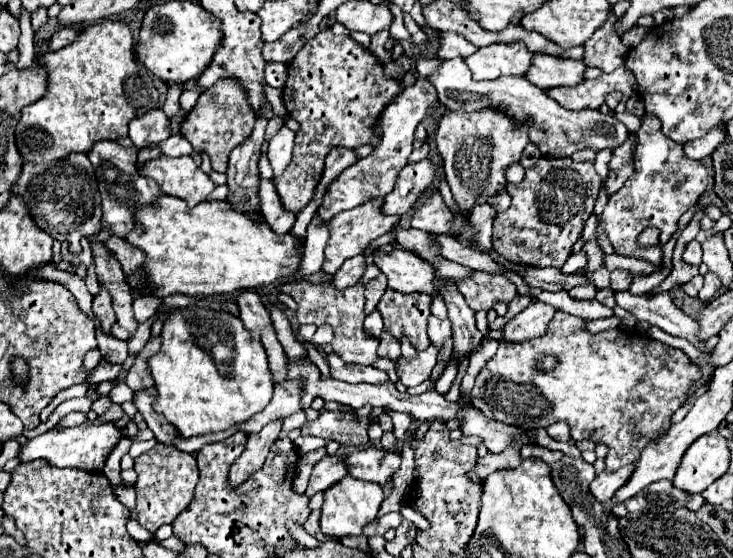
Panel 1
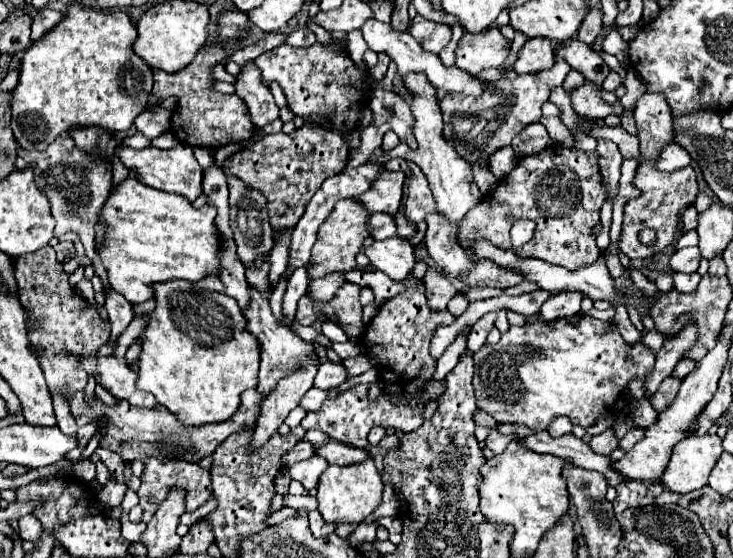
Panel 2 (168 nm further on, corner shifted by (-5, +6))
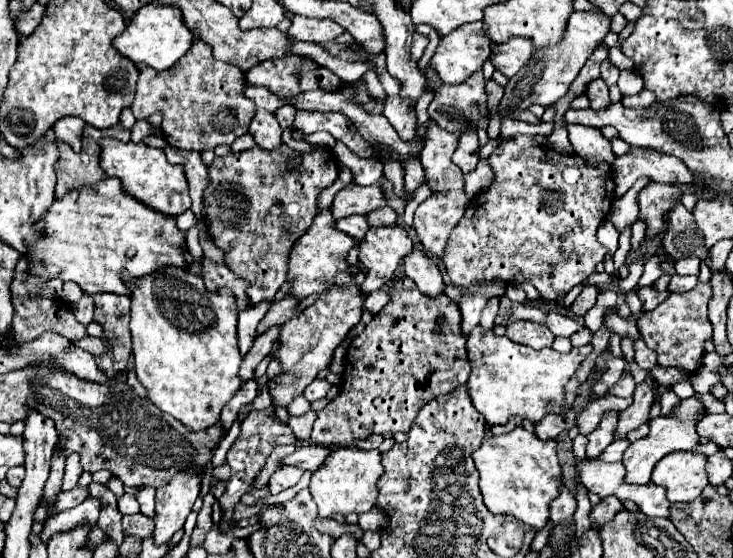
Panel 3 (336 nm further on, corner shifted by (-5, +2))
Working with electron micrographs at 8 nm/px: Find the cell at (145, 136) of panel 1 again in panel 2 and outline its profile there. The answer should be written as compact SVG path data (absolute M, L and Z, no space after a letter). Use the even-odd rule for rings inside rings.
M154 106L154 108L146 108L134 120L134 124L136 124L138 132L146 134L148 138L156 138L156 136L164 134L170 128L170 116L172 116L170 110L164 110L160 106Z

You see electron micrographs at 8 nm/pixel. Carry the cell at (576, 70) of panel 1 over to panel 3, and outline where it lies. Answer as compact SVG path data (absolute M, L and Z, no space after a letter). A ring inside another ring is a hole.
M512 38L512 42L496 44L496 54L492 56L494 66L508 78L516 76L522 66L530 62L534 54L534 44L530 38Z

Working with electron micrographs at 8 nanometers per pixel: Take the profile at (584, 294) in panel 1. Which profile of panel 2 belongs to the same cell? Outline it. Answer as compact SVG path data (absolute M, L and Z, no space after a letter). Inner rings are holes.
M560 292L552 298L548 298L540 310L540 318L550 322L556 318L564 318L564 316L574 316L580 312L580 302L582 302L582 294L578 292Z

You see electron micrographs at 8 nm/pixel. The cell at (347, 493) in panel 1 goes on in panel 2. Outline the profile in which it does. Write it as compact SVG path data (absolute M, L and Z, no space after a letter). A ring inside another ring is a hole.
M366 458L364 462L356 462L352 466L330 466L330 470L324 470L324 476L320 476L320 482L318 482L318 494L316 494L318 512L326 522L360 524L380 504L382 488L384 484L372 458Z

